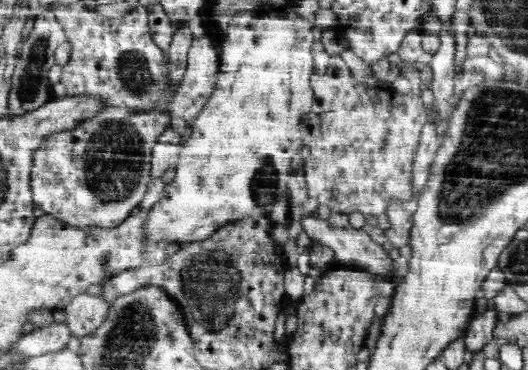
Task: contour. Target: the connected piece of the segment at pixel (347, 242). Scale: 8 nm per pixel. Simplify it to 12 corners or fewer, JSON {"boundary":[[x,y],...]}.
{"boundary":[[304,220],[312,242],[350,268],[403,281],[396,260],[366,231]]}

